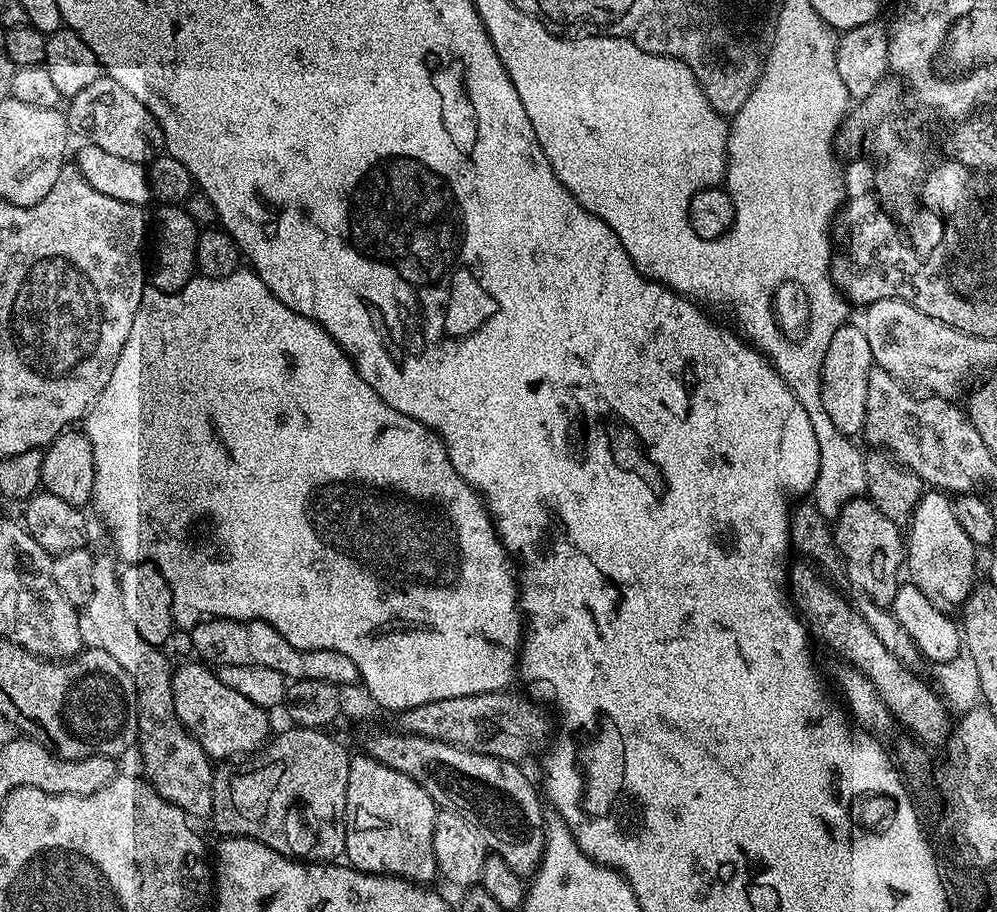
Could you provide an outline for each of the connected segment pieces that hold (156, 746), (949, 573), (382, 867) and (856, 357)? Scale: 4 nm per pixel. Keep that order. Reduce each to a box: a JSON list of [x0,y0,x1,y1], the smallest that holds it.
[[86,554,214,818],[906,490,978,610],[344,754,438,885],[820,321,874,438]]

